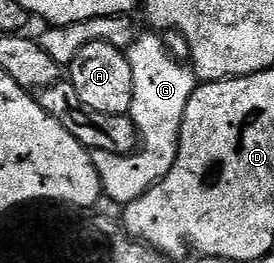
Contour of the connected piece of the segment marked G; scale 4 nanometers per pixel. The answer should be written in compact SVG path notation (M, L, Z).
M139 35L125 53L132 66L134 91L128 115L138 127L140 147L132 156L117 156L107 152L94 156L104 195L124 206L136 202L136 198L156 186L172 170L178 157L184 114L196 87L193 67L189 63L181 64L158 36Z

